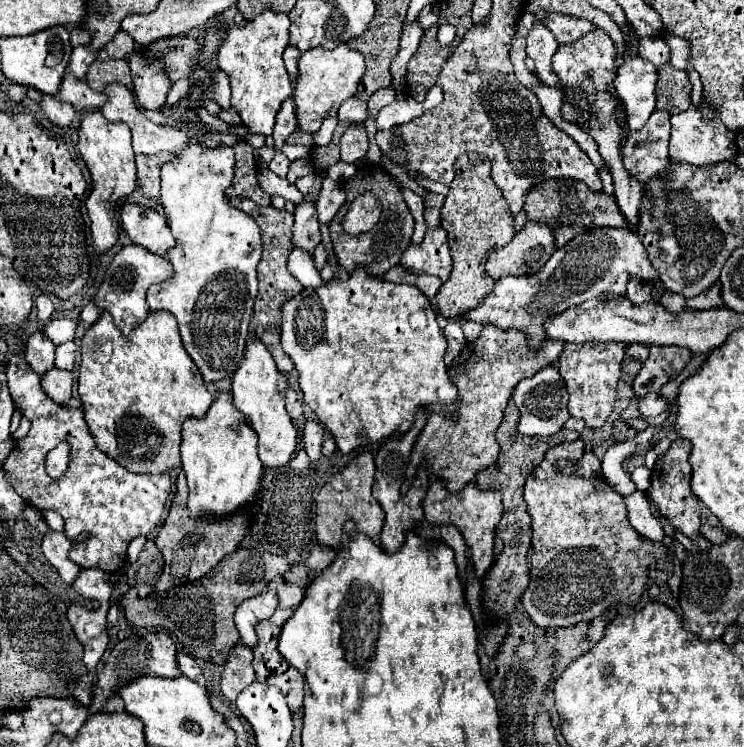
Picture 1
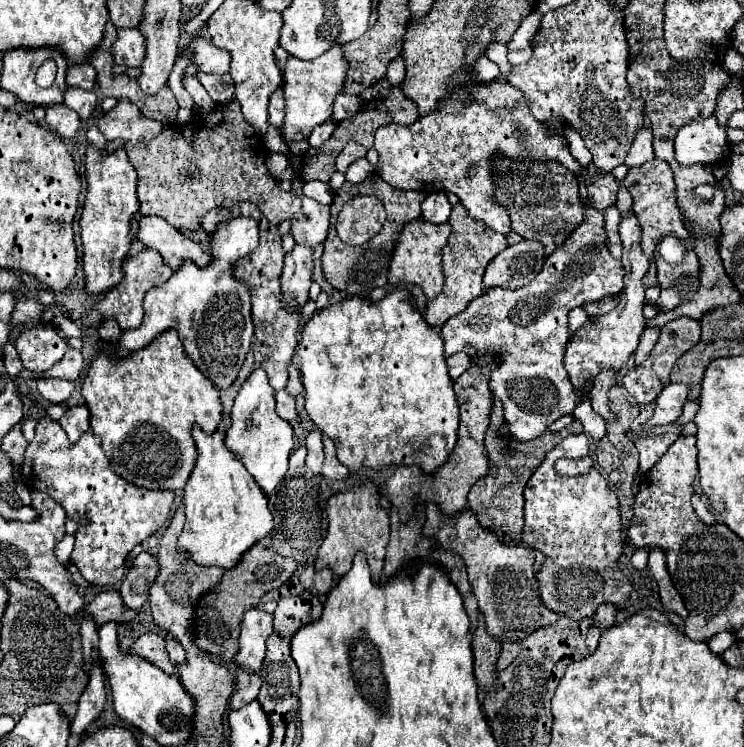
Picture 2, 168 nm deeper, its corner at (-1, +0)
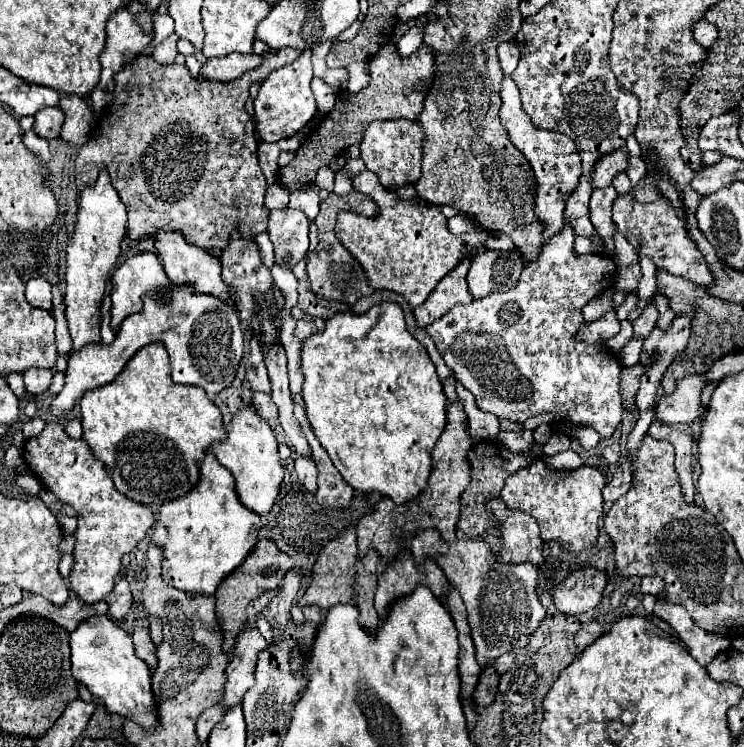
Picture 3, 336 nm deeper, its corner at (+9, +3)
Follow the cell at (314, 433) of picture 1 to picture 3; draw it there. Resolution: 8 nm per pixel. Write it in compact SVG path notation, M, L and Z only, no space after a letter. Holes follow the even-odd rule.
M296 457L296 475L298 475L298 481L304 485L304 489L308 493L316 495L316 489L318 489L316 463L312 459L308 459L308 457Z

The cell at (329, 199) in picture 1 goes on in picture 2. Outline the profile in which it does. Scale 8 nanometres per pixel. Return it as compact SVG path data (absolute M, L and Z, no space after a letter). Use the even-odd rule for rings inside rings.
M302 196L302 210L292 220L292 236L298 244L316 248L326 240L330 224L330 206L324 206L308 196Z

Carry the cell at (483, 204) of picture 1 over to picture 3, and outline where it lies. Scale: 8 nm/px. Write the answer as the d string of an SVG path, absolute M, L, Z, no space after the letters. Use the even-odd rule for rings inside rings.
M468 257L462 259L458 263L458 267L454 267L446 275L446 279L442 279L436 285L432 295L428 295L426 303L422 303L420 307L414 309L414 317L416 317L418 327L426 327L426 325L434 323L442 315L446 315L454 305L466 305L472 301L468 285L466 285L468 265L470 265L470 259Z

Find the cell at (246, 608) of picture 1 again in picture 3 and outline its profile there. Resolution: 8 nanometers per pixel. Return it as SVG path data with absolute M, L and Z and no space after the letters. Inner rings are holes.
M246 629L240 633L232 661L226 667L226 685L216 705L230 711L242 701L246 689L254 685L254 669L256 669L258 653L264 651L266 647L268 643L258 629Z

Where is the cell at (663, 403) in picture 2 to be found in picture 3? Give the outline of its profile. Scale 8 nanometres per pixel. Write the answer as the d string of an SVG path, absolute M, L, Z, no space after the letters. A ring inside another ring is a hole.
M690 375L678 381L672 395L664 395L656 405L656 419L668 425L700 421L706 407L700 401L700 393L706 385L706 375Z

